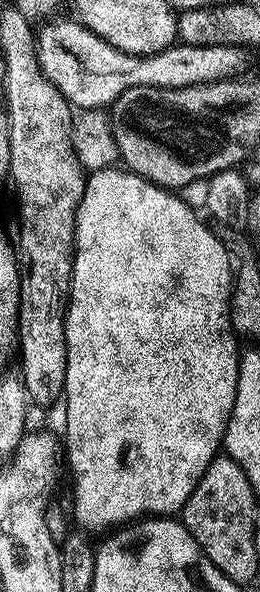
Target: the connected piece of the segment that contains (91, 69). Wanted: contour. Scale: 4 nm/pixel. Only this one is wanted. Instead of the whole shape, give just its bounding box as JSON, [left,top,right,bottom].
[36,18,243,109]

